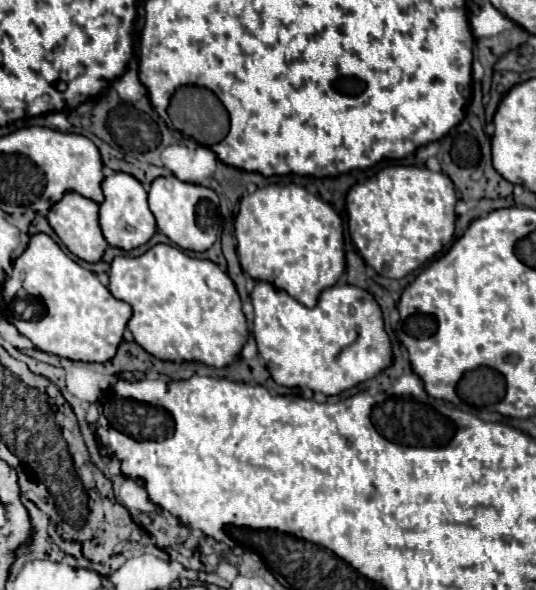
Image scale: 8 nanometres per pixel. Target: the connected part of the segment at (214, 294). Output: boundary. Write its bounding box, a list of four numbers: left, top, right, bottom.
[110,244,250,368]

